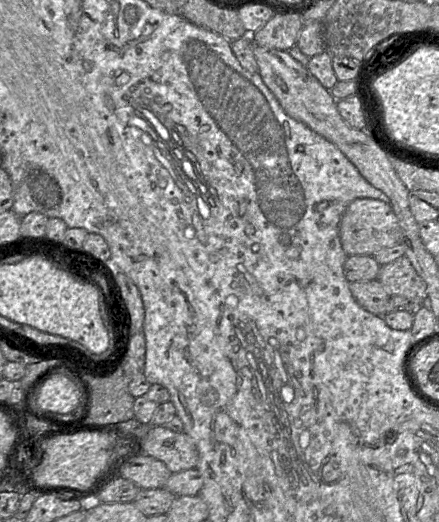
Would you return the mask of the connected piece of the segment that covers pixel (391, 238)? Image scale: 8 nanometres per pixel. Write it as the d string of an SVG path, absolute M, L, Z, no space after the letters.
M373 198L353 200L340 220L340 240L348 256L374 255L384 248L401 242L401 228L390 203Z

